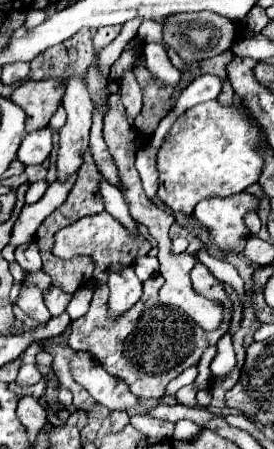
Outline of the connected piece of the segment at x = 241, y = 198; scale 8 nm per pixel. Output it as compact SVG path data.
M238 193L230 199L204 199L196 205L194 217L210 231L210 237L220 251L228 251L248 235L242 217L246 211L256 209L256 203L258 199L248 193Z

